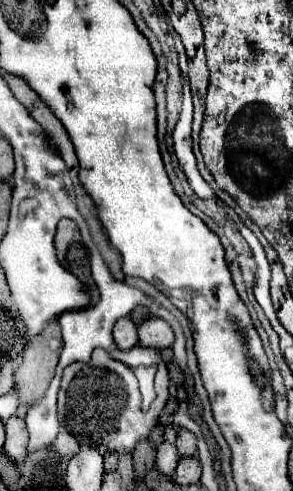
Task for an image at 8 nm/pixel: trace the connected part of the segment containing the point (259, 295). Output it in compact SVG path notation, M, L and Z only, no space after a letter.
M241 221L237 223L237 227L239 227L239 231L241 231L243 239L245 239L245 241L251 245L253 257L255 257L255 261L257 261L257 265L259 265L257 283L255 283L255 289L253 289L255 299L257 299L257 303L263 307L263 311L265 311L265 315L267 315L267 319L269 319L269 321L277 321L277 313L275 313L273 303L271 303L271 297L269 297L271 265L269 265L269 261L267 261L267 257L265 257L265 251L263 251L263 247L261 247L259 239L257 239L257 237L251 233L251 229L249 229L249 227L245 227Z

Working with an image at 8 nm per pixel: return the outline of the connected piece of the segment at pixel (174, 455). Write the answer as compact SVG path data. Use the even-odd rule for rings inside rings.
M161 443L157 447L157 469L165 475L171 475L179 463L179 453L173 443Z

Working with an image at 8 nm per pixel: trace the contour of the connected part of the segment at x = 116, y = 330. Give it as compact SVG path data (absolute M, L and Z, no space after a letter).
M125 317L125 319L119 319L113 327L113 339L117 343L119 349L131 349L139 343L137 339L137 325L131 321L131 317Z

